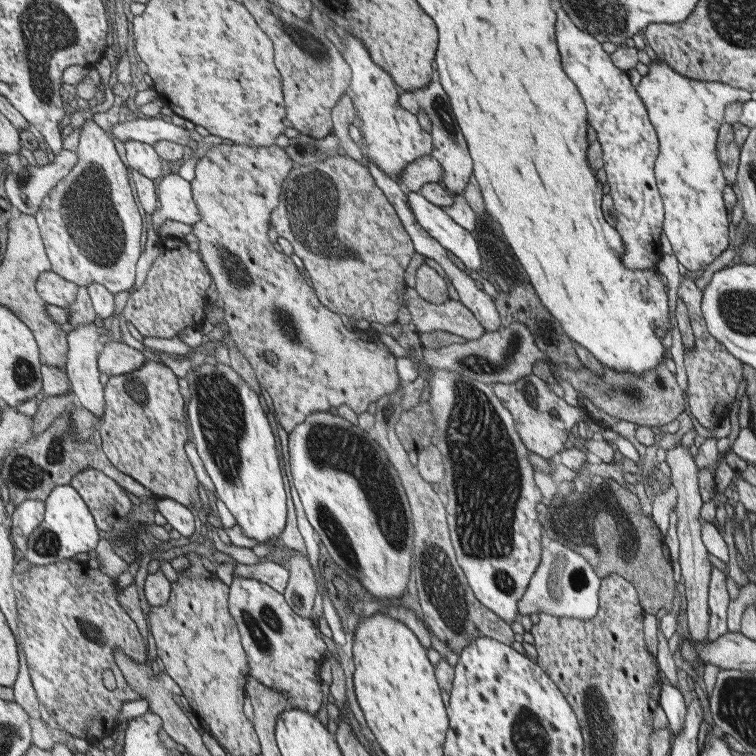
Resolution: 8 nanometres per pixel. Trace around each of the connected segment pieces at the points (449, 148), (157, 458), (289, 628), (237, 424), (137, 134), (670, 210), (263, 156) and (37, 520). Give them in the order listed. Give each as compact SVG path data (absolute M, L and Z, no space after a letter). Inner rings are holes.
M433 72L433 78L430 78L427 86L422 87L421 90L403 91L399 95L399 107L413 115L416 115L420 108L428 114L432 124L429 132L432 137L432 152L430 155L441 165L441 186L454 196L461 195L467 180L471 178L471 158L467 154L467 142L463 140L464 136L459 130L456 118L451 112L450 104L447 100L445 91L440 85L438 74Z
M148 361L130 376L111 376L105 384L105 400L105 415L97 428L104 442L104 452L112 464L152 490L159 498L167 497L186 507L195 502L197 480L183 452L187 440L187 428L183 418L183 400L179 396L177 378L173 376L173 372L161 361Z
M234 577L229 585L227 598L228 610L233 610L233 618L237 618L237 630L241 630L241 638L245 638L245 650L249 650L249 674L268 689L275 689L286 694L288 708L303 709L315 715L321 708L321 692L317 668L325 654L325 644L319 632L313 628L311 618L303 620L297 616L285 602L281 592L273 590L268 583L257 579Z
M202 363L184 377L189 384L191 438L199 460L212 480L216 498L232 514L242 534L266 543L285 527L285 488L277 464L275 438L257 394L222 363Z
M161 116L136 118L134 121L116 124L107 132L113 137L120 138L124 143L136 140L147 144L155 144L159 140L169 140L175 144L185 146L189 139L196 136L183 126L176 126L165 122Z
M657 58L656 61L648 64L647 73L641 77L636 86L636 93L646 108L646 115L658 138L658 153L653 172L664 210L662 229L677 262L686 268L689 275L694 276L702 272L707 264L711 264L727 248L729 242L727 236L729 222L721 198L723 196L721 192L725 188L725 178L721 174L721 164L715 156L715 140L725 107L732 102L749 100L749 92L719 82L687 78L674 71L668 63Z
M222 142L211 147L199 158L190 182L193 202L200 219L191 224L191 233L198 240L199 253L209 267L213 284L223 302L223 318L237 350L248 360L260 388L271 398L276 423L291 433L310 413L326 412L329 408L347 406L359 415L371 402L397 390L395 358L378 341L364 340L358 327L343 326L340 315L325 306L317 308L315 293L285 253L275 252L267 238L269 214L277 206L279 188L291 172L291 158L277 145L251 147Z
M33 498L15 507L12 515L12 536L15 547L23 553L28 551L30 537L45 521L46 501Z

